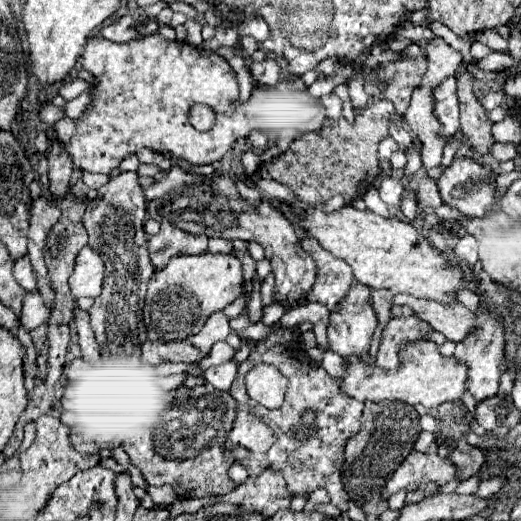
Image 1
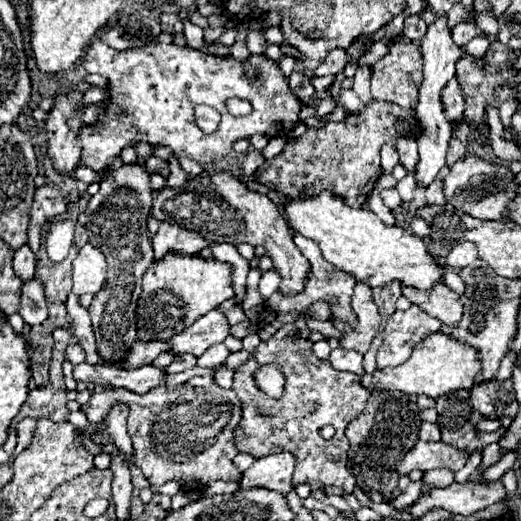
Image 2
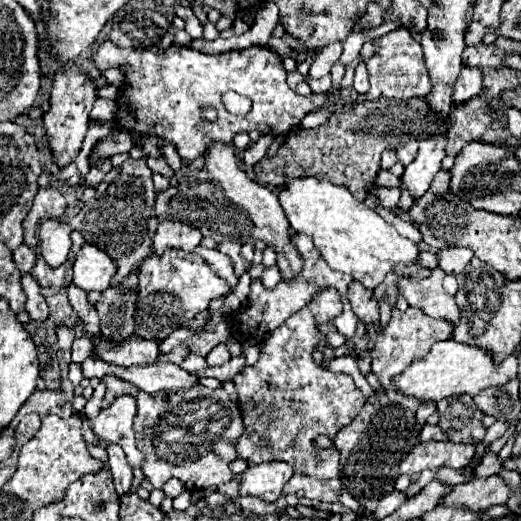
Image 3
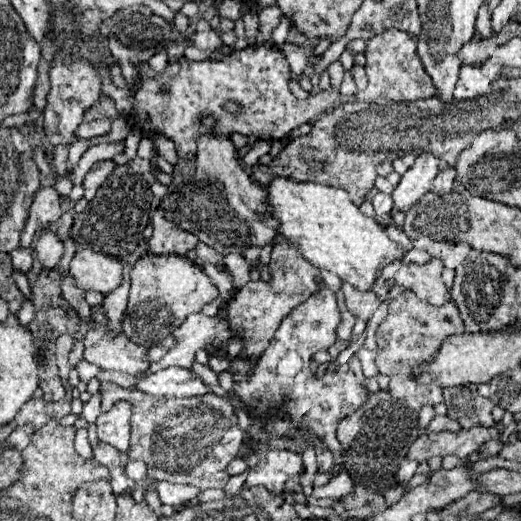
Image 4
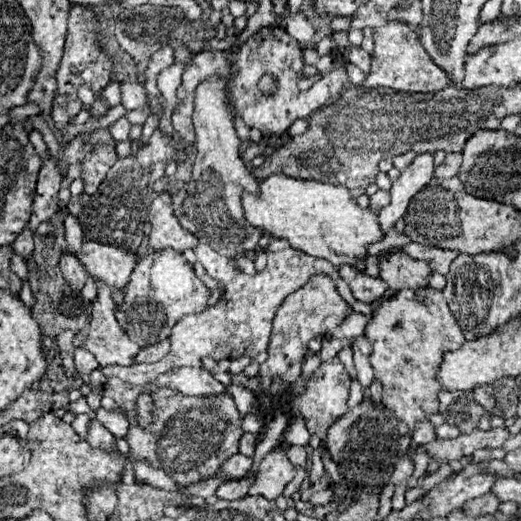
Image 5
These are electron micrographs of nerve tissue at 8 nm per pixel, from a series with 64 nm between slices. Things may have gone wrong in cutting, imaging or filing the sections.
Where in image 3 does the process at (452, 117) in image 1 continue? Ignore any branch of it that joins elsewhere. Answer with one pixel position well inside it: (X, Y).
(469, 86)

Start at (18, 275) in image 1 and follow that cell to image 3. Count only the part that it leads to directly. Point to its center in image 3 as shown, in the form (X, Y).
(25, 257)

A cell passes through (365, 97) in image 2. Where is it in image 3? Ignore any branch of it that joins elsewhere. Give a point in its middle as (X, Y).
(361, 84)

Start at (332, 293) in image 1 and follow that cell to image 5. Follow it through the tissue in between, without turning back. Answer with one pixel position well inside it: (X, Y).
(240, 324)

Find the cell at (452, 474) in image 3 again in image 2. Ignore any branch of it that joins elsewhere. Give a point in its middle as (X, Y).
(439, 478)

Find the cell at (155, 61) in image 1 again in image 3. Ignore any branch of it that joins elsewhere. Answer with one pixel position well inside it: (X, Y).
(164, 94)

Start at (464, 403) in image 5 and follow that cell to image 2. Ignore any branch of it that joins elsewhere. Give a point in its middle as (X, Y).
(454, 414)

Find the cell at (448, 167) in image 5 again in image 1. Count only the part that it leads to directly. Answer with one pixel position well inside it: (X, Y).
(427, 195)

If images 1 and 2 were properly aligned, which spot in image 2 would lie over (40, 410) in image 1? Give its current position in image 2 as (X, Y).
(36, 412)

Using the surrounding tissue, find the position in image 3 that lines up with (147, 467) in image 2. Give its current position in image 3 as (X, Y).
(148, 468)

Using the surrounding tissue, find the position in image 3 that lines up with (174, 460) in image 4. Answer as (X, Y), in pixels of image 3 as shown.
(177, 454)

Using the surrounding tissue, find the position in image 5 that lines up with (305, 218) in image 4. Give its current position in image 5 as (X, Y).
(305, 216)

